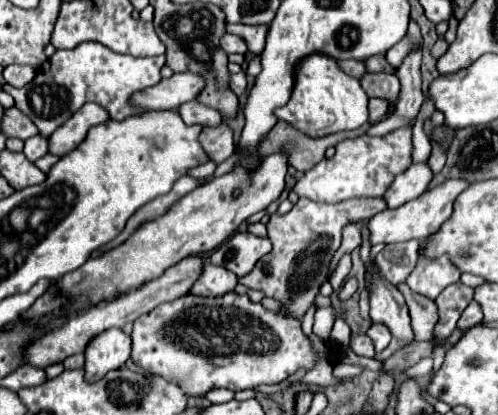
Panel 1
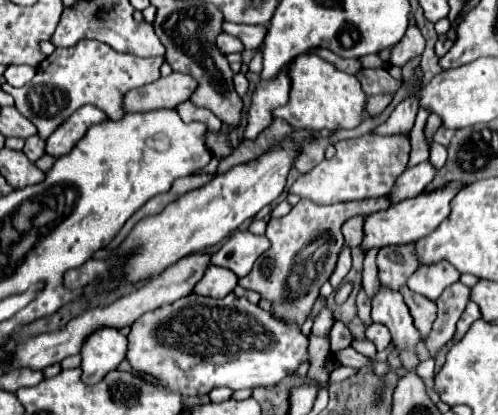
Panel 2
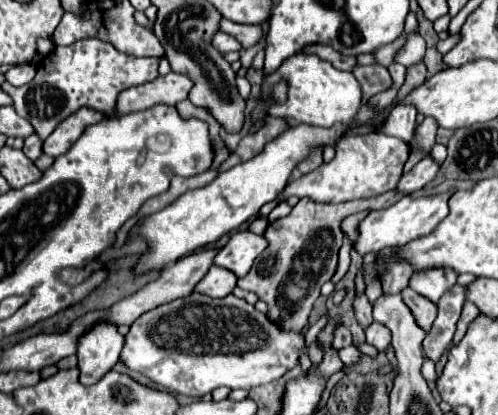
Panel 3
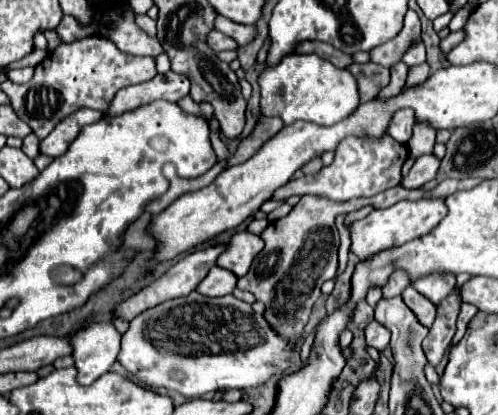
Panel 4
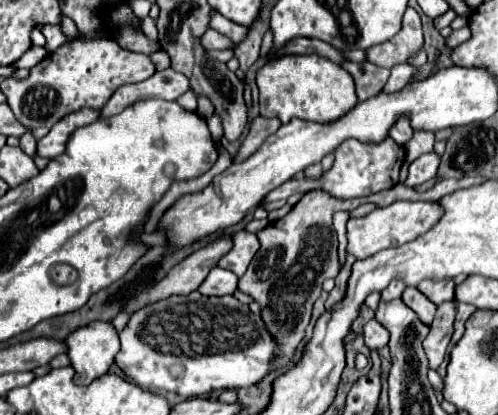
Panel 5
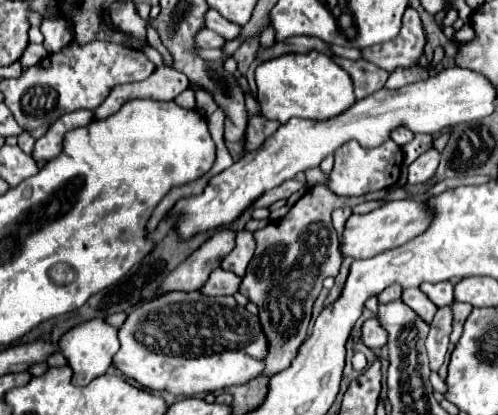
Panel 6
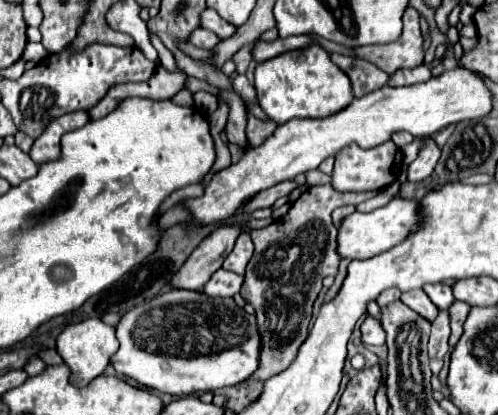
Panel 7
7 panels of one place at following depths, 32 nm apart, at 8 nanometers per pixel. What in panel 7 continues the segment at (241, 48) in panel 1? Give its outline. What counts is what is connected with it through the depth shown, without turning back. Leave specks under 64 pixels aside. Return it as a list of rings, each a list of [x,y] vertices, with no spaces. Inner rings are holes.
[[[196,28],[196,30],[190,34],[188,42],[194,44],[194,46],[198,46],[198,48],[210,50],[210,48],[214,48],[214,46],[220,42],[220,38],[214,36],[214,32],[210,32],[210,30],[206,30],[206,28]]]

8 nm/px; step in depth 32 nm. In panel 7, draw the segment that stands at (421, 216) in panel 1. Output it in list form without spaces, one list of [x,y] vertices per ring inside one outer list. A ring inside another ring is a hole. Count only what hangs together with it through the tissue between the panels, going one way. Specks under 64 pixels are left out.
[[[394,198],[386,206],[372,210],[372,212],[352,212],[350,216],[342,218],[338,226],[338,246],[336,252],[340,258],[372,258],[374,254],[380,254],[404,240],[404,236],[410,236],[418,228],[418,212],[416,212],[418,202]]]

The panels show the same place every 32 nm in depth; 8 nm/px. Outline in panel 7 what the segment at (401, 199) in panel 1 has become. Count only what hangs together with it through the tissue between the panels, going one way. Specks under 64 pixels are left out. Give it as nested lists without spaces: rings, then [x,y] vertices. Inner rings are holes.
[[[432,136],[424,138],[418,158],[416,158],[416,160],[410,164],[410,168],[408,168],[408,180],[410,180],[410,182],[420,182],[420,180],[424,180],[426,176],[430,176],[432,170],[434,170],[434,166],[436,166],[436,160],[438,160],[438,158],[440,158],[440,148],[438,148],[438,144],[434,142],[434,138],[432,138]]]

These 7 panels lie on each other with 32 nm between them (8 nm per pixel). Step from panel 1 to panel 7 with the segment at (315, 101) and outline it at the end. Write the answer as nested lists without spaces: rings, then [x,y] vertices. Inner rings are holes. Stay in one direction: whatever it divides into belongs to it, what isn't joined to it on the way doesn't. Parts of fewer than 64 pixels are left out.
[[[312,44],[312,46],[304,48],[302,54],[304,54],[304,60],[298,58],[300,50],[284,52],[280,56],[272,58],[272,60],[260,62],[254,70],[254,88],[256,88],[256,94],[258,94],[258,102],[260,102],[262,110],[268,114],[268,118],[274,120],[276,124],[284,124],[292,118],[324,118],[324,116],[330,116],[330,114],[342,110],[354,98],[350,78],[330,60],[330,56],[324,48]]]

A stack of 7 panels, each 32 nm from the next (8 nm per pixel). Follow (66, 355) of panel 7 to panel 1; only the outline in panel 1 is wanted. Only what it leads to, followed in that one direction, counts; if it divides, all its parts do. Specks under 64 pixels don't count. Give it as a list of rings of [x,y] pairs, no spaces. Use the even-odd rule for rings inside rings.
[[[120,328],[104,330],[100,336],[94,336],[84,350],[84,380],[98,382],[110,370],[120,368],[128,360],[130,336]]]

